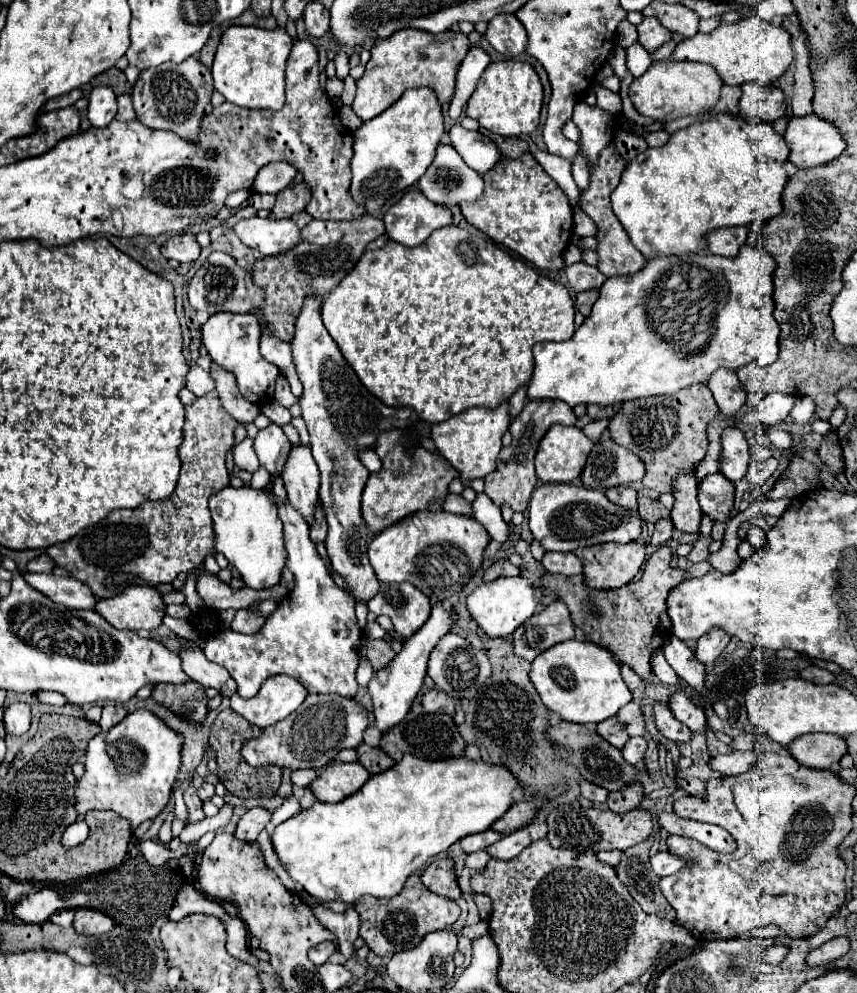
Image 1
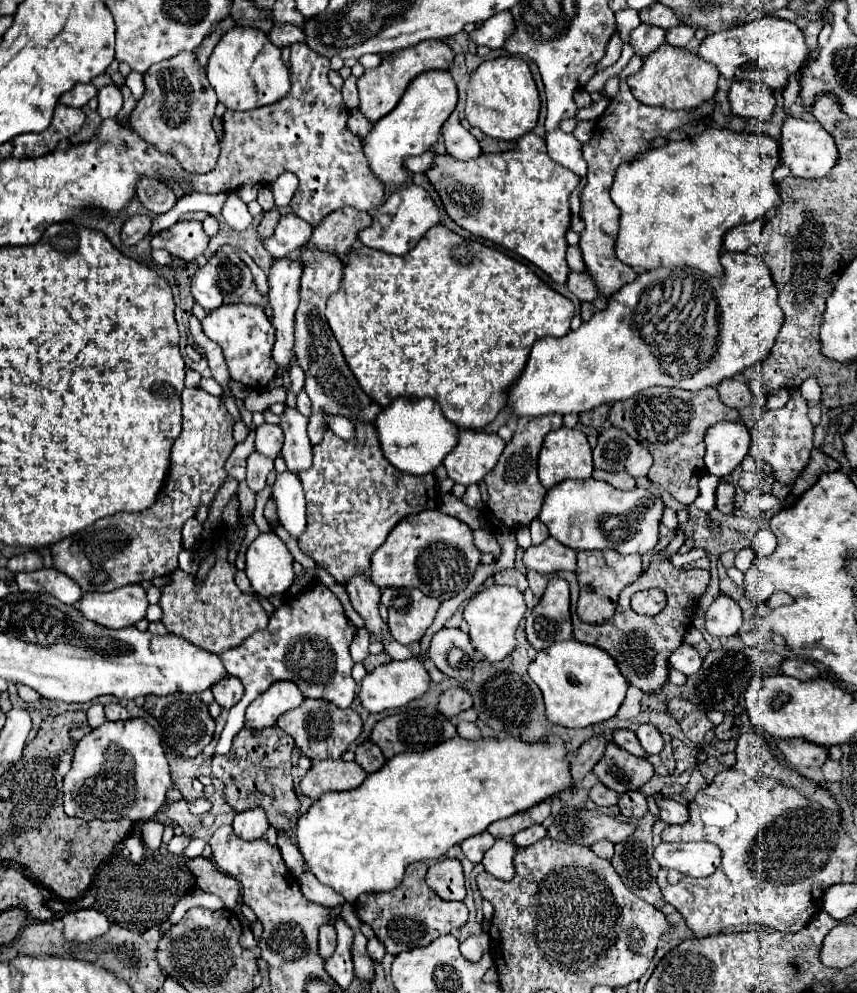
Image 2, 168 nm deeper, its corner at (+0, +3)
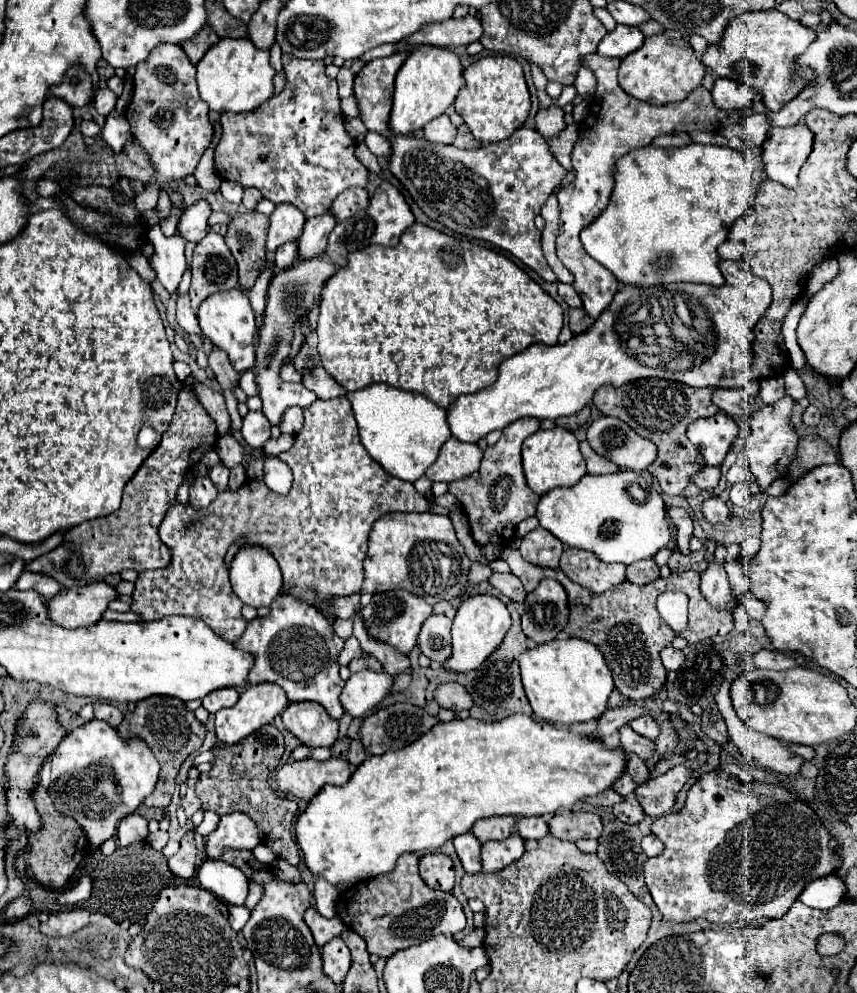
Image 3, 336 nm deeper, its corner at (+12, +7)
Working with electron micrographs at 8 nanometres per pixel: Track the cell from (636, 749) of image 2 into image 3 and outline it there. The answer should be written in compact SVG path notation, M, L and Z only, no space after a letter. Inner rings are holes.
M628 724L620 728L620 742L622 742L622 748L626 748L626 752L634 752L642 760L650 760L656 752L656 742L646 740L644 736L638 736Z

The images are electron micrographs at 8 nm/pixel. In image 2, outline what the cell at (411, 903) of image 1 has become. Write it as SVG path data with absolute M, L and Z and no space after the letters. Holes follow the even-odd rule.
M424 862L410 864L406 868L406 876L404 876L402 884L396 890L382 892L382 894L362 894L354 904L360 920L374 930L376 938L384 944L386 952L392 956L396 956L404 950L426 946L434 938L454 932L468 920L468 910L466 910L464 902L442 900L436 892L432 892L428 888L428 884L424 882L426 870L428 870L428 866Z

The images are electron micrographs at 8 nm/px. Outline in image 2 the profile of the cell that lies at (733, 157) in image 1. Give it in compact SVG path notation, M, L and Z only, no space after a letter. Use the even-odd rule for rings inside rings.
M706 128L702 134L668 142L666 146L642 152L632 162L616 170L610 190L612 202L620 208L620 230L616 240L616 256L638 272L658 266L694 266L708 274L722 274L720 250L724 234L744 222L768 218L780 202L774 182L774 168L780 162L778 142L766 134L734 132L728 128Z

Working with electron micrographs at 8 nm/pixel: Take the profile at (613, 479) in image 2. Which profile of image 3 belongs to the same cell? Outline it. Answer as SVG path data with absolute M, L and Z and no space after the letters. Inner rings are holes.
M582 440L582 442L580 442L580 452L582 452L584 460L586 460L586 466L588 466L588 472L590 472L590 474L612 474L612 472L618 472L618 470L620 470L614 462L606 460L604 456L598 456L598 454L590 448L588 440Z

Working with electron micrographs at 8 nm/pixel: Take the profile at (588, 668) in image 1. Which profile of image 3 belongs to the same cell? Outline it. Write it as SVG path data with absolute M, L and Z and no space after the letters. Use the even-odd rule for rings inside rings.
M578 638L552 640L528 648L520 656L520 672L522 672L526 698L534 714L540 720L558 726L588 722L592 718L602 716L606 710L608 696L614 690L610 670L600 650L594 644Z

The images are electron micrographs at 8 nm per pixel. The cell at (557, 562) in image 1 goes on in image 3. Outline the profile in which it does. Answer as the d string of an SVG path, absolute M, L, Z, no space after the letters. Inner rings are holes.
M536 528L536 530L528 532L522 538L520 554L522 554L524 560L528 560L528 562L532 562L536 566L558 568L562 548L564 546L560 544L560 540L556 540L556 536L552 536L544 528Z

